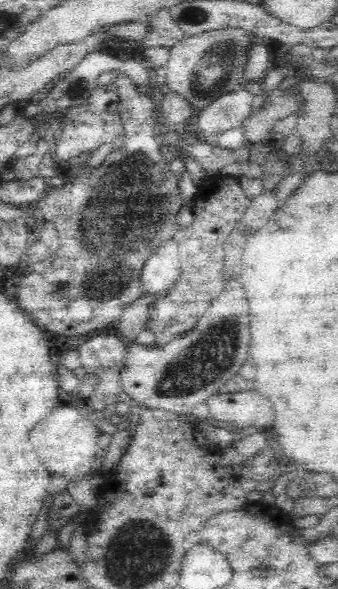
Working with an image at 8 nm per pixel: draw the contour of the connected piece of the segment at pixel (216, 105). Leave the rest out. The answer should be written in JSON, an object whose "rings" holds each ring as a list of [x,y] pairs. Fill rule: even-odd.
{"rings":[[[242,89],[219,97],[199,113],[193,123],[193,136],[214,144],[225,131],[239,127],[252,115],[252,97],[249,92]]]}

